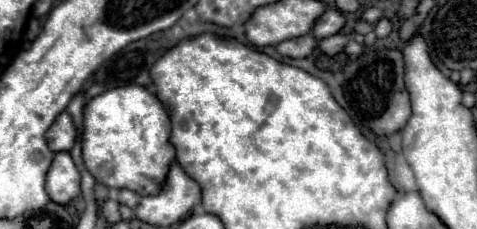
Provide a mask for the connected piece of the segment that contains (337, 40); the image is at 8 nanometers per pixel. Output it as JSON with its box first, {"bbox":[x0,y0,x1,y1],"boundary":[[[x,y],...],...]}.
{"bbox":[318,33,348,55],"boundary":[[[336,33],[336,35],[328,37],[328,39],[322,39],[322,41],[318,43],[318,47],[320,47],[326,55],[336,55],[336,53],[340,53],[346,45],[348,45],[348,37],[346,37],[346,35],[340,35],[340,33]]]}

